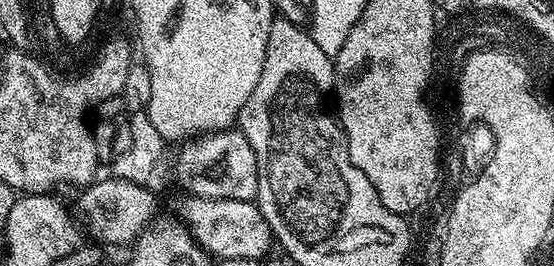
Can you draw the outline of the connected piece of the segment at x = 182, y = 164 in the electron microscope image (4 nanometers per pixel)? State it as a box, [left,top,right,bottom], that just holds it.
[174,129,258,200]

